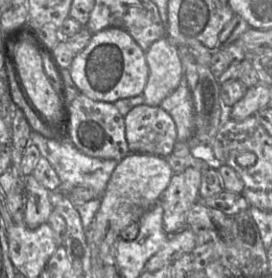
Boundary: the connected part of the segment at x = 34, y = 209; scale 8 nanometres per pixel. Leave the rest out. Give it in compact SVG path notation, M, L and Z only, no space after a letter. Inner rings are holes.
M32 175L24 176L26 188L26 204L24 222L29 229L36 229L48 222L53 211L51 191L40 184Z

